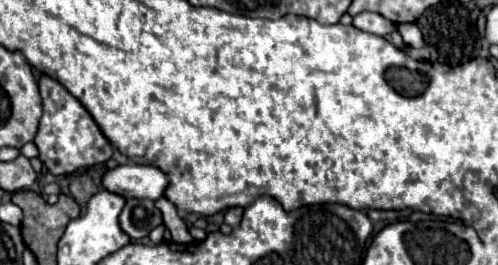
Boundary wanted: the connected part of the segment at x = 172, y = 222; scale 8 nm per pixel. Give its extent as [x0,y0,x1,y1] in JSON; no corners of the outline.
[155,198,193,244]

